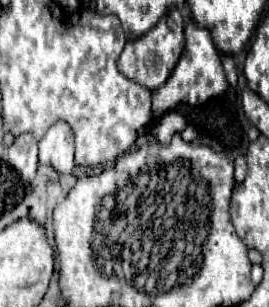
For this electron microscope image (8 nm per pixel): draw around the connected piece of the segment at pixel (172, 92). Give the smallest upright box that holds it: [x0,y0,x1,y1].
[152,20,228,118]

